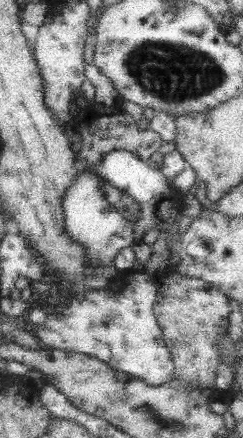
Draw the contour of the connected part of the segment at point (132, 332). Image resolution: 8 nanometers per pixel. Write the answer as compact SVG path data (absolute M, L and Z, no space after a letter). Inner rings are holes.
M128 271L120 273L116 280L104 289L82 290L70 303L63 308L57 306L57 311L48 310L48 320L44 324L29 325L31 332L46 344L47 348L60 351L78 351L109 363L112 367L144 380L147 384L161 386L175 379L174 361L170 348L165 342L162 327L158 323L155 311L158 287L153 275L145 271Z

